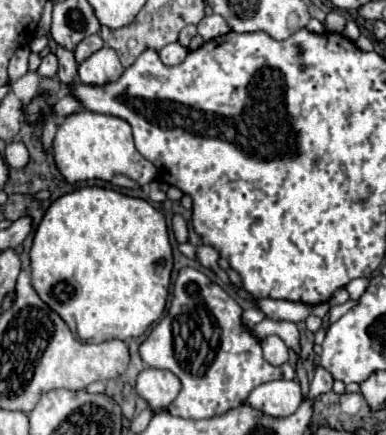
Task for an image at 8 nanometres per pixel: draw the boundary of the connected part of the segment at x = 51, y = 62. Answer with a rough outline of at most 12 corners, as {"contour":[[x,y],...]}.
{"contour":[[54,53],[42,57],[38,73],[54,77],[58,71],[58,59]]}

